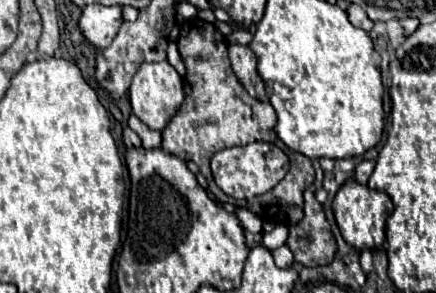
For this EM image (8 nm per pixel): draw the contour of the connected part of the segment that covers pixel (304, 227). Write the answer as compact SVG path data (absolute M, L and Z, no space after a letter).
M311 188L305 190L303 220L299 220L295 226L289 226L287 246L295 254L295 262L303 266L323 266L335 256L335 238Z

